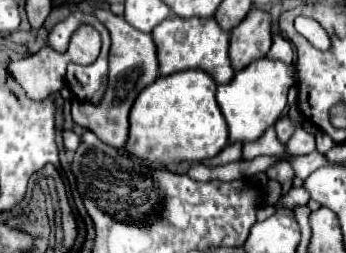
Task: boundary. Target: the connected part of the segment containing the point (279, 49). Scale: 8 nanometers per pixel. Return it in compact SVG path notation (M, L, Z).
M276 33L274 39L272 39L272 49L268 51L268 57L270 59L282 59L282 61L292 61L294 57L294 51L292 51L292 45L280 35Z

